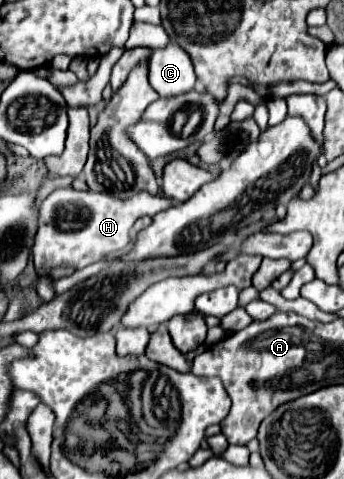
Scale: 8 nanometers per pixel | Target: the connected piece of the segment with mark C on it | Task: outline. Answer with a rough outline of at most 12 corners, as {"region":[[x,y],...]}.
{"region":[[170,43],[150,59],[150,85],[160,97],[194,89],[190,55]]}

